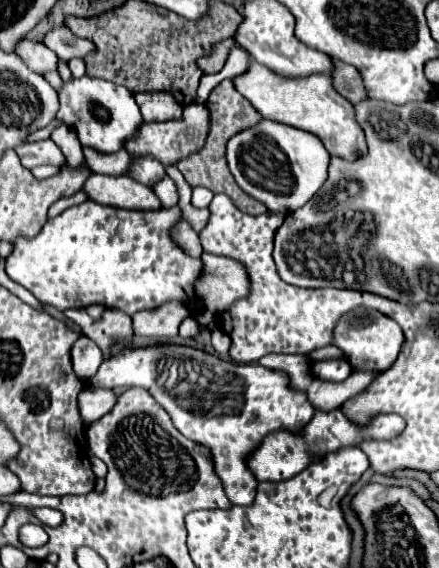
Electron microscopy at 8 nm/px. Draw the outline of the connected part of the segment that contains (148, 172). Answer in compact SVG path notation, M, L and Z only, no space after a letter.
M133 158L133 162L135 170L131 170L131 178L135 178L145 186L153 186L165 174L165 168L159 166L155 158Z

